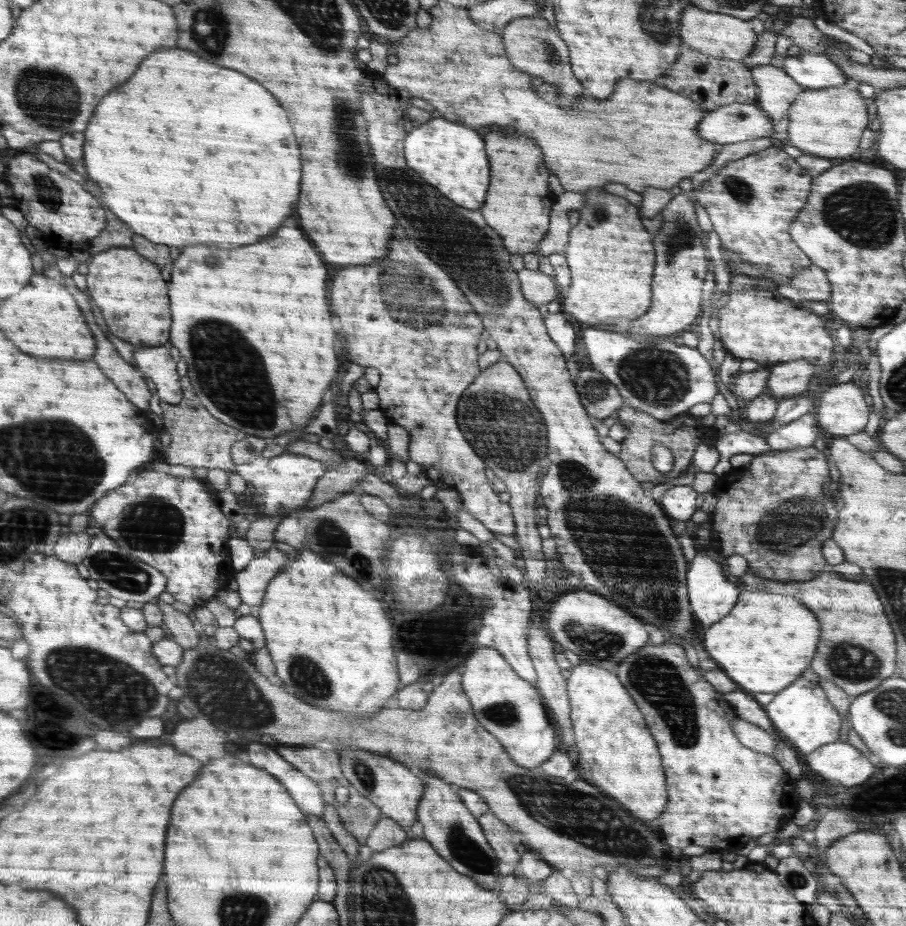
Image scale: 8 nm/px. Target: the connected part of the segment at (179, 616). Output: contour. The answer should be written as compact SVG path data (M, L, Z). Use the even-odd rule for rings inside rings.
M158 600L157 604L165 612L165 627L170 635L185 647L185 650L192 650L192 648L200 646L202 634L194 628L194 621L190 620L188 614L176 610L172 604L164 603L161 600Z

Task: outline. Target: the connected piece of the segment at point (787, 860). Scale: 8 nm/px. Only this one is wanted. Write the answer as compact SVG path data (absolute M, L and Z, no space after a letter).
M790 854L779 859L776 873L798 902L812 905L816 900L816 878L804 868L800 856Z

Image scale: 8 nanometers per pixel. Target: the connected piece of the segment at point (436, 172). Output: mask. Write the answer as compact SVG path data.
M434 118L414 128L405 142L406 162L410 162L410 168L426 178L426 182L438 186L442 194L468 210L478 210L484 204L490 182L490 164L484 152L484 142L476 130L458 122Z

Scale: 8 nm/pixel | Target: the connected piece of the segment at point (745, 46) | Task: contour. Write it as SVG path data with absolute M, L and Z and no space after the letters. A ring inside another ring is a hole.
M693 5L682 13L681 38L685 48L689 47L714 58L724 57L735 61L746 60L757 46L757 36L750 21L734 15L701 10Z

